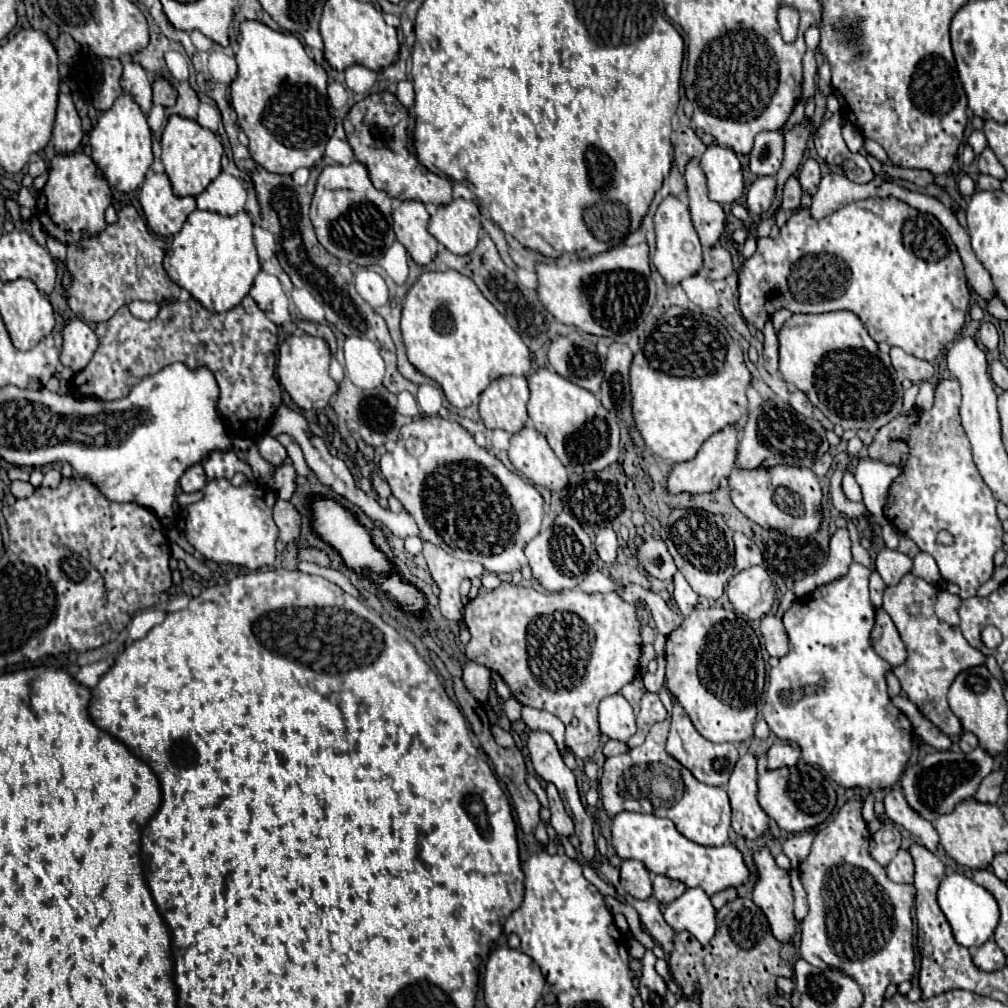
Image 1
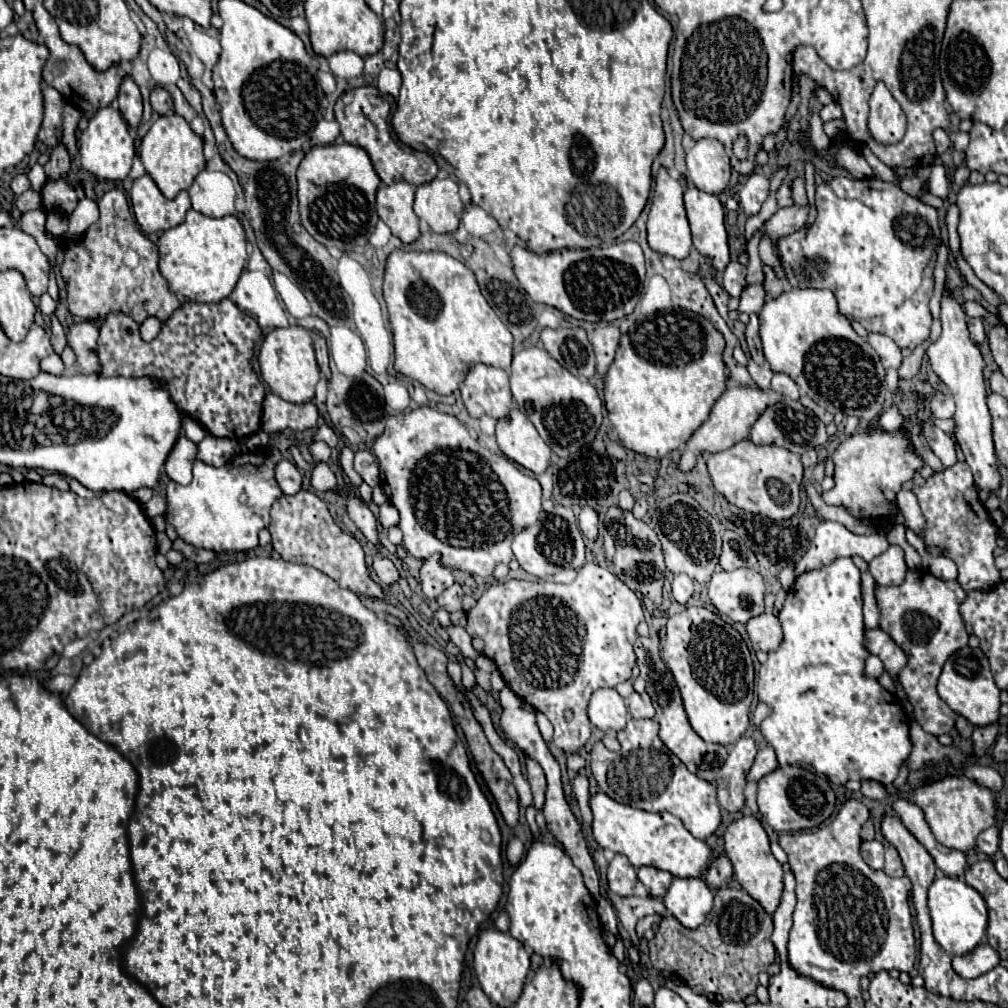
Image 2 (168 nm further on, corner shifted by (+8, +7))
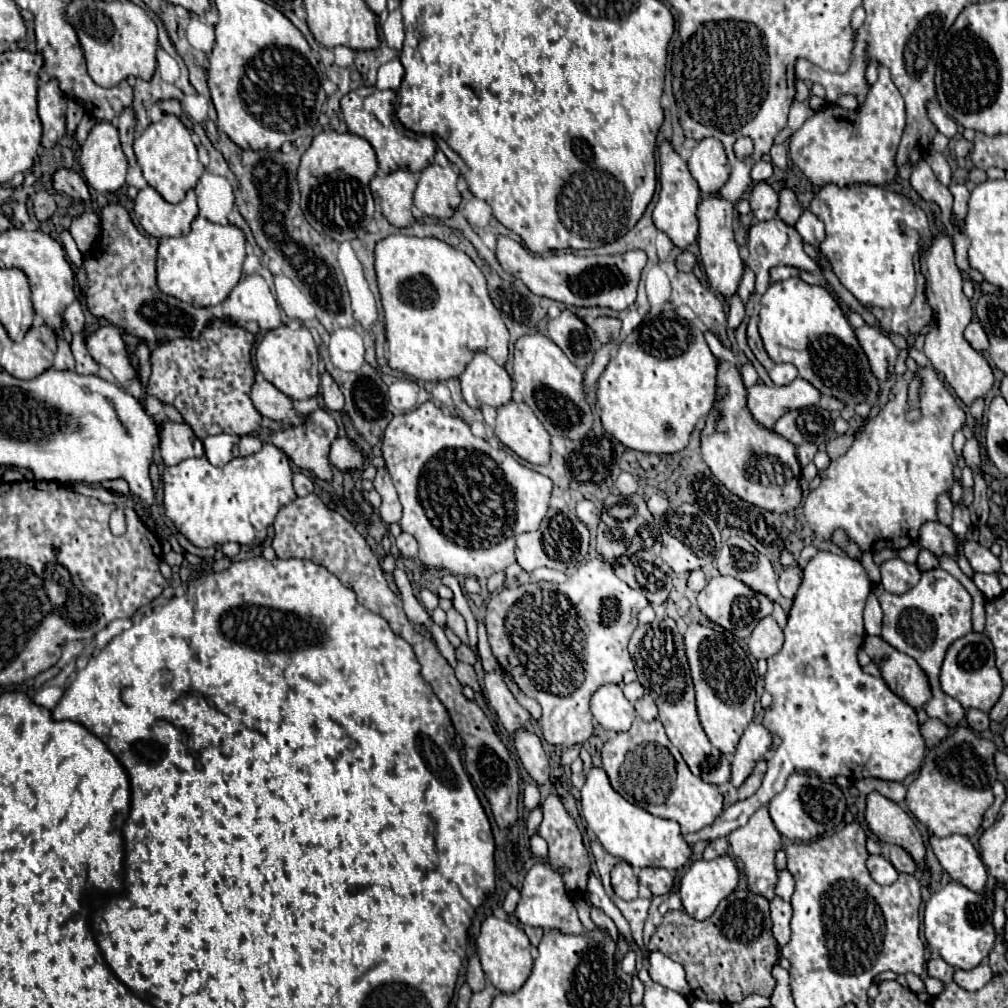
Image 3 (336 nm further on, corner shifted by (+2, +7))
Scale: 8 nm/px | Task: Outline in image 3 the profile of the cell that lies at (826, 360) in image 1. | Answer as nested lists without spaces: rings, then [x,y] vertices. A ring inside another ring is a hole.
[[[797,276],[771,284],[761,296],[759,318],[759,334],[775,364],[795,364],[803,380],[813,384],[821,394],[845,404],[873,404],[877,400],[881,382],[873,376],[851,324],[825,288],[811,286]]]

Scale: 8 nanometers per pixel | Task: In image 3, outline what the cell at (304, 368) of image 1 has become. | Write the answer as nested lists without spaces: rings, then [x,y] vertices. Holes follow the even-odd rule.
[[[279,326],[275,330],[269,330],[265,338],[259,342],[255,352],[257,368],[269,380],[275,388],[279,388],[283,394],[287,394],[293,400],[303,400],[309,396],[319,394],[319,356],[317,356],[317,344],[307,328],[289,328]]]

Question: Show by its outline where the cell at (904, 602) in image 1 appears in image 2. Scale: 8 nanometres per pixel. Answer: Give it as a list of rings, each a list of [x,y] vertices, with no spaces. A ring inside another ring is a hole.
[[[909,570],[903,584],[877,586],[875,598],[881,612],[881,630],[887,632],[909,658],[905,674],[899,674],[899,680],[907,692],[909,702],[913,704],[919,726],[935,736],[949,734],[955,726],[957,714],[947,706],[945,700],[939,698],[935,686],[945,660],[955,650],[967,646],[969,634],[959,612],[959,606],[967,598],[965,590],[957,580],[941,580],[923,570]]]

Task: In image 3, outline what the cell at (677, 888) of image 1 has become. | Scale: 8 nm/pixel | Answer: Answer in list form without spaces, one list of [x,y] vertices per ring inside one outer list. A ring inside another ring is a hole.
[[[641,868],[639,882],[649,886],[649,890],[655,896],[665,896],[671,892],[673,886],[673,874],[665,868]]]

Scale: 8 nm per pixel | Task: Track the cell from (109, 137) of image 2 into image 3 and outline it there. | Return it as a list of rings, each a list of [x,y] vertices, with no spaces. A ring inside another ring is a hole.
[[[99,122],[91,128],[79,160],[85,180],[97,192],[117,192],[127,180],[129,162],[121,150],[119,130],[111,122]]]

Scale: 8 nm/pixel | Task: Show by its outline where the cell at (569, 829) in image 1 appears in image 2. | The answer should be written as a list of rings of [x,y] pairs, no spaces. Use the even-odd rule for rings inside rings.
[[[525,756],[525,770],[527,770],[527,782],[531,786],[531,792],[533,792],[533,804],[535,808],[543,808],[543,796],[545,796],[545,774],[543,774],[543,768],[539,766],[537,760]]]

